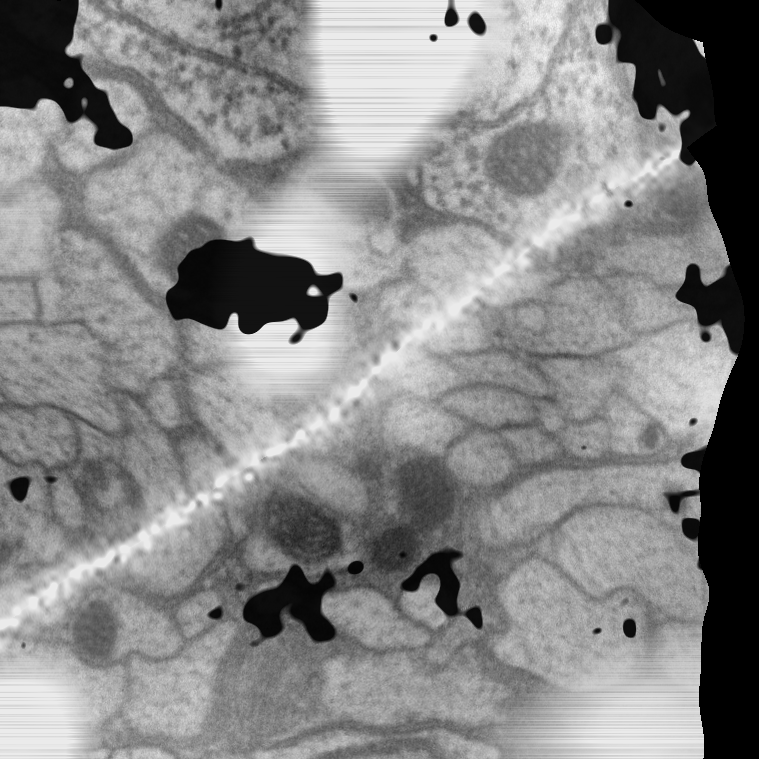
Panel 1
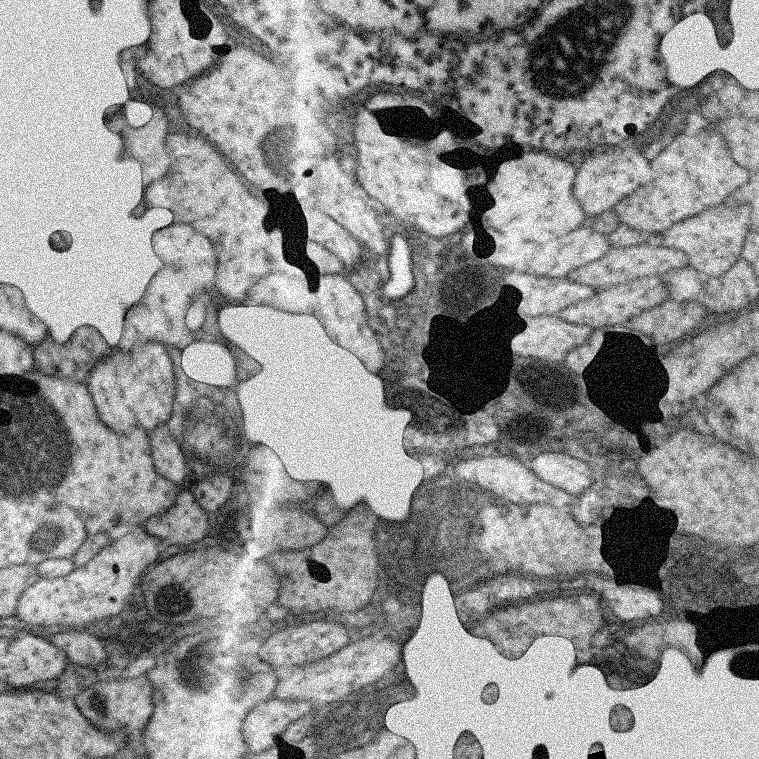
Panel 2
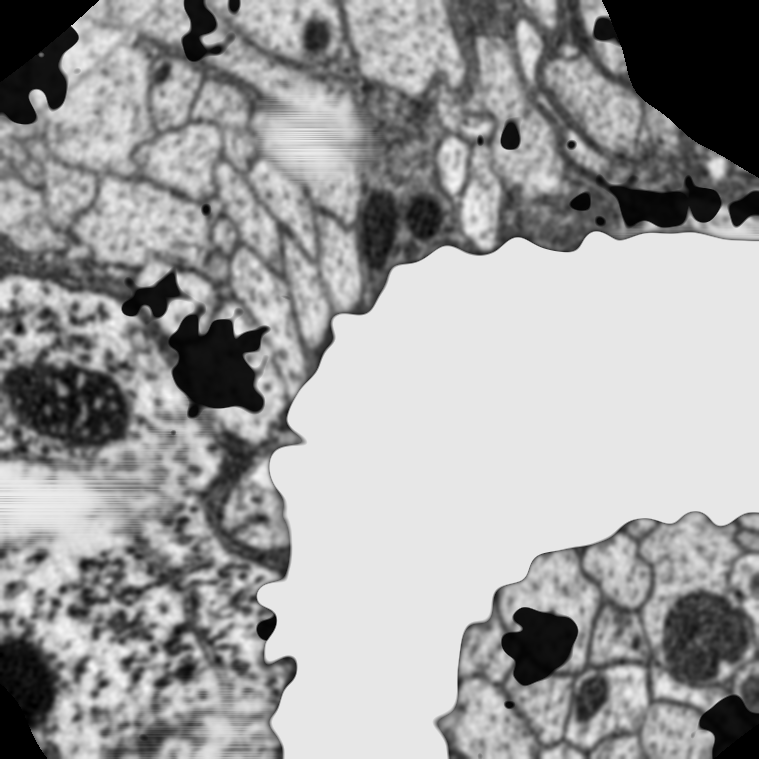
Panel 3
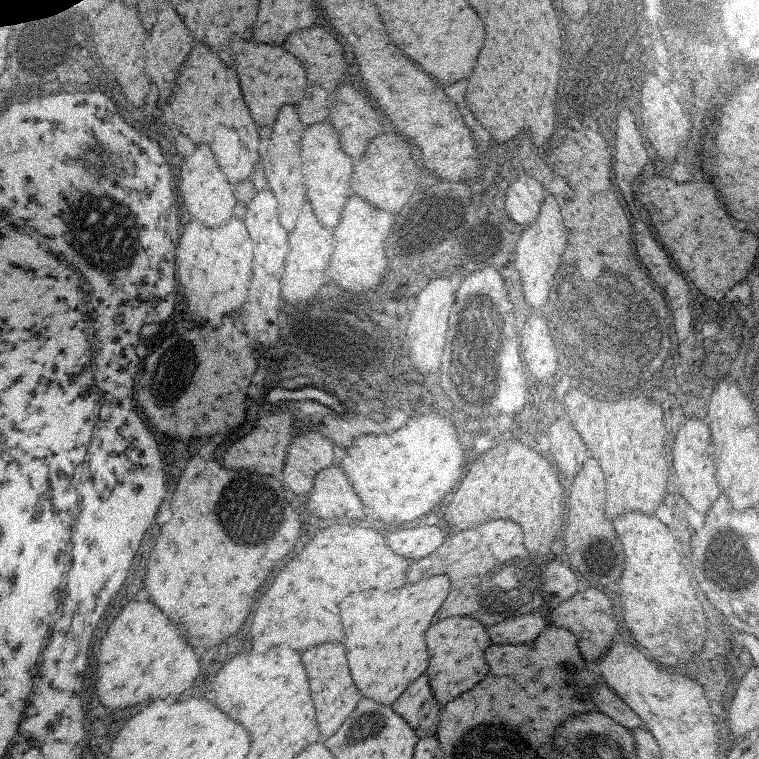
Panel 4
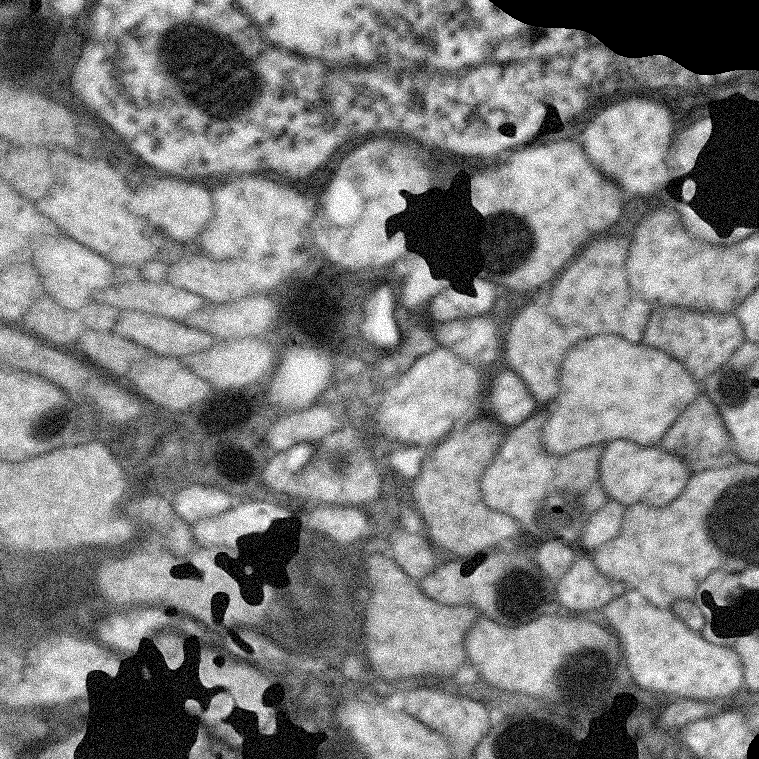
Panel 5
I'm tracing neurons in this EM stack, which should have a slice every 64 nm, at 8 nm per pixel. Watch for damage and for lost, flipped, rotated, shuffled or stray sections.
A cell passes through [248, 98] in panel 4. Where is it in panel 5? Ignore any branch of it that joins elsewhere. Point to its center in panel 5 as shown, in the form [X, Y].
[73, 273]

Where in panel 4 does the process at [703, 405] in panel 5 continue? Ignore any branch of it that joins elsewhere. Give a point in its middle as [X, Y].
[418, 706]

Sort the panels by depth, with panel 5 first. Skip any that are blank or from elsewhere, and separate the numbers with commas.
5, 3, 2, 1, 4

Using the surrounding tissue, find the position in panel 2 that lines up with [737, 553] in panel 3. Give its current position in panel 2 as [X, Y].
[87, 530]

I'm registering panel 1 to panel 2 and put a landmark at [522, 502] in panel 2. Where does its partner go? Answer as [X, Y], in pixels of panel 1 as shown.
[378, 646]

